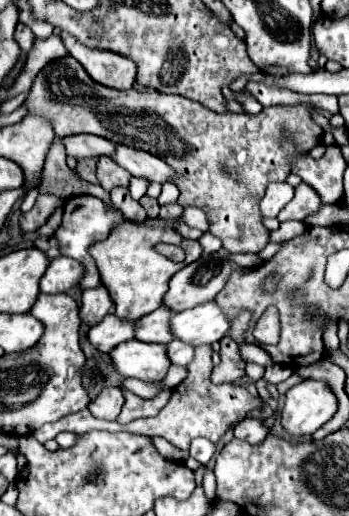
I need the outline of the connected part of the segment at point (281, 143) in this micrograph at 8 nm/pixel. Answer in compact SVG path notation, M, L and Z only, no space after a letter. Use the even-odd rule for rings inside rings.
M64 57L46 65L42 73L38 73L38 77L34 79L30 95L26 97L26 105L30 113L46 113L46 117L50 117L54 125L54 131L60 137L92 133L110 139L116 145L144 149L148 153L154 153L156 157L162 157L162 161L166 161L178 173L178 203L182 207L194 205L202 209L210 223L208 231L222 239L222 245L228 253L258 253L266 247L266 243L270 241L270 231L264 227L260 213L260 201L264 197L266 185L270 181L282 181L280 177L288 177L294 157L308 153L312 147L316 147L322 141L324 133L322 127L310 115L310 111L314 109L310 103L266 107L258 115L220 115L206 109L202 103L194 103L182 95L166 95L154 89L110 89L106 85L96 83L74 57ZM90 99L96 99L96 111L88 109Z

